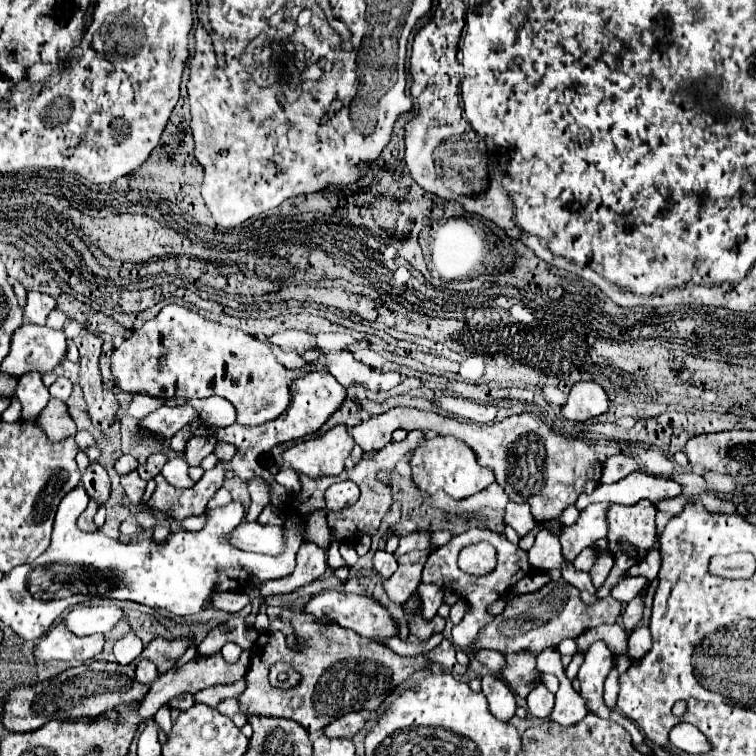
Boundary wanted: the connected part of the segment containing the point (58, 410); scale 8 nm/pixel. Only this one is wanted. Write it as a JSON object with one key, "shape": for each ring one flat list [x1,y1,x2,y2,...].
{"shape":[[50,398,37,418,41,429,51,442,58,442,76,434,76,425,65,402]]}

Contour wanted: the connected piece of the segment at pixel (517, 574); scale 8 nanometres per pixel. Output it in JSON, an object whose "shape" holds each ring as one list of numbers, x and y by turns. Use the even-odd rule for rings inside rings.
{"shape":[[469,528,467,532,459,534,459,536,453,536,445,546,441,548,435,548,427,562,425,562,425,568,423,568,423,576,421,576,421,582,429,582,429,584,437,584,441,588,449,588,453,592,457,592,469,606,471,606,471,612,465,614,465,618,461,620,459,626,453,626,453,644,465,652,471,652,491,674,499,674,499,670,505,666,505,658,501,652,495,652,495,650,479,650,479,652,473,652,471,650,471,644,473,640,477,638,479,630,491,622,493,616,487,614,487,606,495,600,499,600,503,594,509,592,509,588,513,588,521,578,527,576,527,570,529,570,529,562,527,562,527,552,523,552,519,546,511,544,505,536,497,534,497,532,491,532,487,528],[481,540,487,540,489,544,493,544,497,548,497,568,487,574,487,576,481,576,481,578,475,578,475,576,469,576,465,572,461,572,457,568,457,556,459,552,463,550,463,546,467,544,475,544,475,542,481,542]]}

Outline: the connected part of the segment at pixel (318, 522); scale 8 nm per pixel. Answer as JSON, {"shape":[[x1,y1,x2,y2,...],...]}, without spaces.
{"shape":[[315,512,311,516,305,518,305,532,303,532,305,540,317,544,319,548,327,550,327,546,331,544,331,530,327,526,327,520,321,512]]}

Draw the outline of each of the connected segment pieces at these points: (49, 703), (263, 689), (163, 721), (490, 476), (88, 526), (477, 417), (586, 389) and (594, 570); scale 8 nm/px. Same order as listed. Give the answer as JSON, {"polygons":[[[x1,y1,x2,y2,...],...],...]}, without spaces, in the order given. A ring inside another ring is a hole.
{"polygons":[[[89,660,77,668,63,672,61,676,41,682,35,688,19,686,9,692,5,702,5,728,9,732,31,732,47,724,49,720,75,720,75,718,95,718,107,710,115,710,117,706,127,706,141,702,143,694,147,694,149,684,141,684,135,678,135,662,121,666,113,662]],[[283,610,281,618,289,622,302,649,289,650,281,632,265,632,255,640,251,648,251,664,247,670,247,688,239,696,239,706,243,712,257,716,275,716,289,718,299,722,309,734,323,730,331,720,361,710,377,710,391,688,397,682,403,682,409,674,417,672,421,666,421,658,399,656,387,646,375,642,373,638,363,638,353,630,347,630,327,619,319,622,310,614,299,610],[275,662,289,662,297,672,303,674,299,686,291,690,279,690,269,684,269,668],[393,682,393,684,391,684]],[[169,703,164,704,155,714,155,719,165,733,169,733,173,726,173,721,170,715]],[[435,436,433,440,421,442,413,452,411,472,413,482,421,492,435,494,437,490,443,490,453,500,465,500,495,482,495,474,489,468,479,466,475,452,465,442,453,436]],[[91,500,89,506,87,506,87,510,85,510,85,512,79,516,79,520,77,520,79,530,83,530,83,532,95,532,95,530,97,530,95,524,93,524,93,516,95,516,97,508,99,508,99,504,95,504,95,500]],[[453,396,439,398,439,400,435,400,435,404,439,404,449,414,457,414,459,418,465,418,465,420,471,420,477,424,493,424,495,420,491,416,497,416,497,406,477,404,477,402,453,398]],[[577,382,573,384,567,404,563,406,563,416,567,420,583,422,605,414,609,410,609,398,605,390,595,382]],[[599,552,597,558,595,558,595,562,593,562,593,566,591,566,591,570,589,570,595,588,601,588,601,584,603,584,603,580,607,578,611,566,613,566,613,558,611,558,611,554,607,554,607,552]]]}

